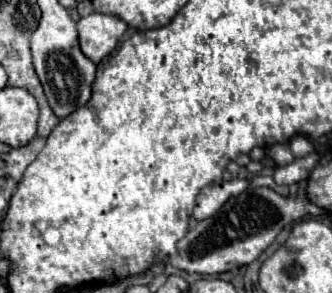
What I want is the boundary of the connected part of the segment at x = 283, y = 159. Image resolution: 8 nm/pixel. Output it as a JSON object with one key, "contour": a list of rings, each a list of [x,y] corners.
{"contour":[[[274,144],[274,146],[270,146],[270,148],[266,150],[266,154],[268,154],[278,166],[286,166],[286,164],[290,164],[290,162],[294,160],[288,144]]]}

